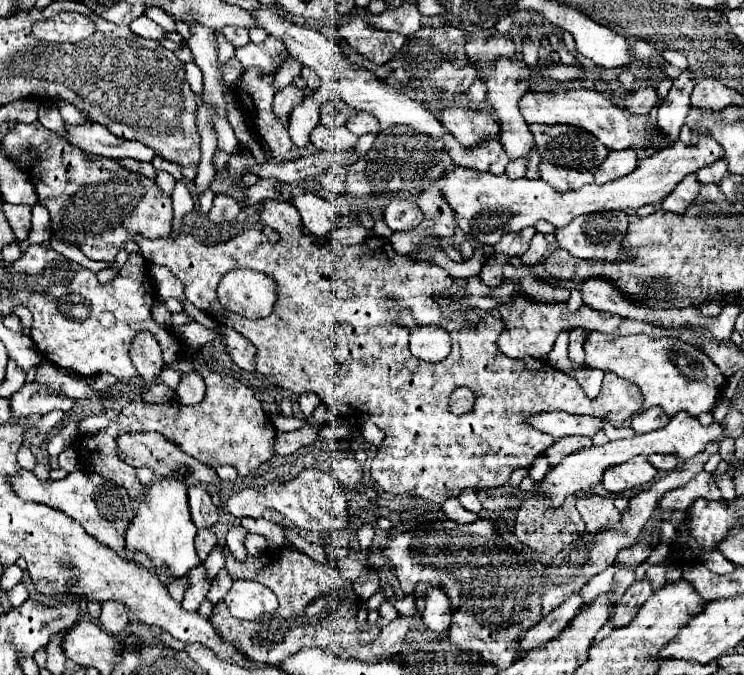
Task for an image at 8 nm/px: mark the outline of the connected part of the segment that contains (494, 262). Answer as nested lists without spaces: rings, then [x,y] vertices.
[[[502,254],[490,256],[490,258],[486,260],[486,264],[484,264],[484,272],[480,274],[482,282],[486,282],[488,286],[490,286],[490,284],[502,284],[502,282],[504,282],[502,264],[506,264],[506,262],[510,262],[510,258],[506,258],[506,256],[502,256]]]

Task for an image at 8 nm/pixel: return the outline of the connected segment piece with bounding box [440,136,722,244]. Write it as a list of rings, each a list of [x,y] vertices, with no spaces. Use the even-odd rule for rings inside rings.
[[[710,136],[698,138],[698,144],[686,146],[680,140],[672,148],[664,148],[664,152],[654,152],[652,156],[644,158],[632,176],[624,176],[624,180],[612,184],[588,184],[580,190],[558,192],[546,180],[530,180],[518,178],[510,180],[506,174],[496,176],[490,172],[480,172],[472,168],[454,166],[448,170],[446,178],[440,182],[440,190],[444,198],[458,214],[458,226],[472,234],[482,244],[496,244],[500,242],[504,232],[520,232],[526,226],[534,226],[538,220],[548,220],[556,228],[568,224],[574,216],[590,214],[590,212],[604,212],[604,210],[628,210],[640,208],[644,204],[658,204],[670,188],[674,188],[686,174],[696,172],[702,166],[710,166],[722,158],[722,148]]]

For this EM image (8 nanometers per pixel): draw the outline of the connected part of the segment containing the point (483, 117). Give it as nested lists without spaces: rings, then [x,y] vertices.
[[[446,106],[436,112],[438,122],[464,146],[484,140],[484,136],[498,136],[500,126],[486,110],[472,110],[464,106]]]

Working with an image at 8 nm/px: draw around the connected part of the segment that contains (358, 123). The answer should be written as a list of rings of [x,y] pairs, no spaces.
[[[356,112],[348,122],[346,122],[346,128],[356,134],[356,136],[362,136],[362,134],[368,134],[368,132],[374,132],[378,134],[380,132],[380,126],[376,124],[376,118],[368,112]]]

